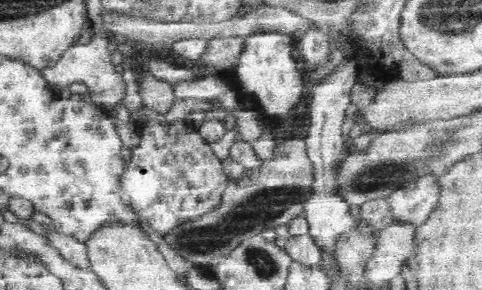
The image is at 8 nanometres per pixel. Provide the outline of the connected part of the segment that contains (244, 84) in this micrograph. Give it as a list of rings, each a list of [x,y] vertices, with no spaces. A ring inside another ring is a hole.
[[[278,32],[252,33],[246,37],[246,47],[239,57],[238,67],[231,76],[237,89],[254,97],[259,112],[268,117],[286,117],[302,101],[304,81],[294,60],[294,43],[289,36]]]

